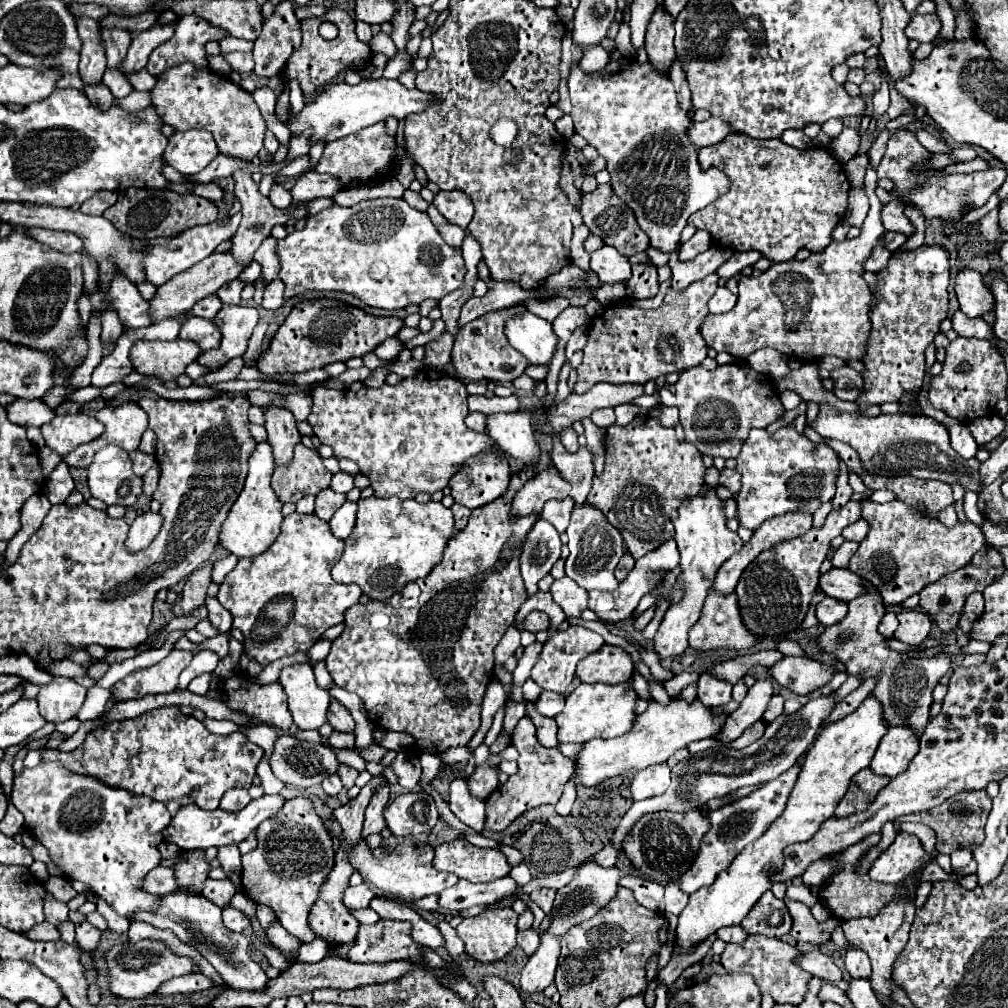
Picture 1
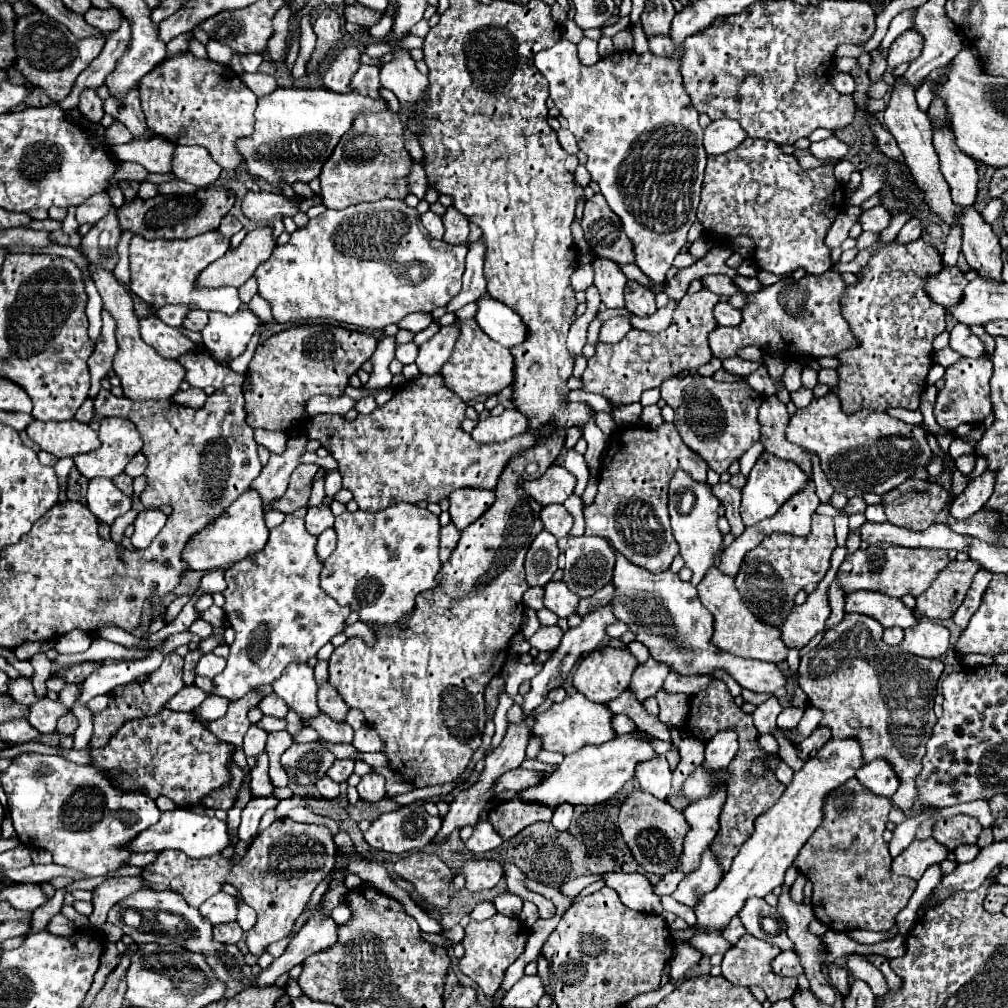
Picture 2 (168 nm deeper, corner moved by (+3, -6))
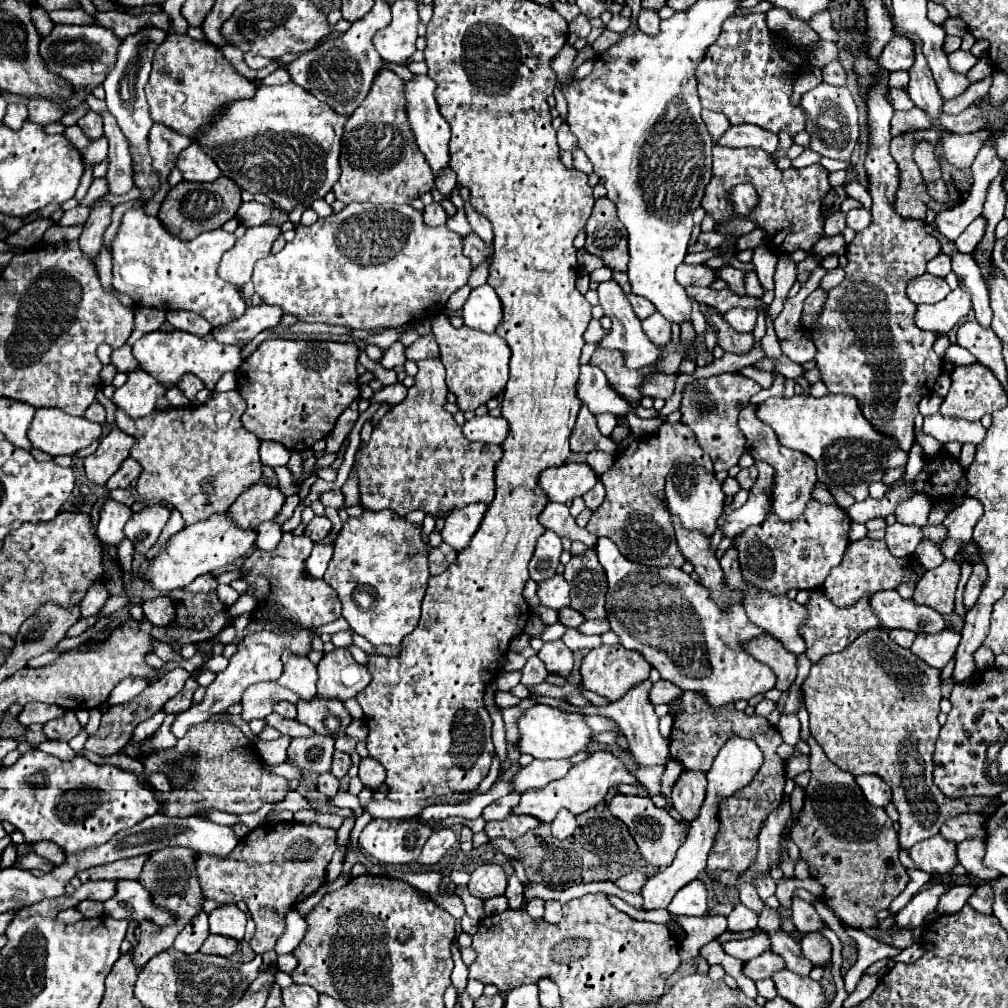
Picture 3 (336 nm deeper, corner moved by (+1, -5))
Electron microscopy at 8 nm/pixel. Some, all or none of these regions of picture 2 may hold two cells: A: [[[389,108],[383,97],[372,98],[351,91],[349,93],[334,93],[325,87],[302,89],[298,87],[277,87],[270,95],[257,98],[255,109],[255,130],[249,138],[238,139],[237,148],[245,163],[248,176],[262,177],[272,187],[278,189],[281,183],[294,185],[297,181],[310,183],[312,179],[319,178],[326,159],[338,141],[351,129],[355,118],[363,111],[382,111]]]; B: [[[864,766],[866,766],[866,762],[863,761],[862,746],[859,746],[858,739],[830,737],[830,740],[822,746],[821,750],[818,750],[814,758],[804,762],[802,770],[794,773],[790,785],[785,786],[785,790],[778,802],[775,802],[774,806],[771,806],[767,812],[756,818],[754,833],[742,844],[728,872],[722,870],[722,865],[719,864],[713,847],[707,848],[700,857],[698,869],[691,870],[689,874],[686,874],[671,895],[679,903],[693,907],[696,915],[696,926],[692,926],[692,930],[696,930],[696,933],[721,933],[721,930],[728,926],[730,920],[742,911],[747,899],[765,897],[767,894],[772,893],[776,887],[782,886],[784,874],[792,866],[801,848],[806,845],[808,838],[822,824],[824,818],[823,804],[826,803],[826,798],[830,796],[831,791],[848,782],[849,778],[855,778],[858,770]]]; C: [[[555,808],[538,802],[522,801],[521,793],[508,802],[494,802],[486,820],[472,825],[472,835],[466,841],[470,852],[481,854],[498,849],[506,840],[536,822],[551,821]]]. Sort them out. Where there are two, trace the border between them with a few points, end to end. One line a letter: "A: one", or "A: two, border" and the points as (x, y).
A: one
B: two, border (725, 872), (711, 890), (695, 900), (693, 906)
C: two, border (487, 818), (494, 830), (503, 841)

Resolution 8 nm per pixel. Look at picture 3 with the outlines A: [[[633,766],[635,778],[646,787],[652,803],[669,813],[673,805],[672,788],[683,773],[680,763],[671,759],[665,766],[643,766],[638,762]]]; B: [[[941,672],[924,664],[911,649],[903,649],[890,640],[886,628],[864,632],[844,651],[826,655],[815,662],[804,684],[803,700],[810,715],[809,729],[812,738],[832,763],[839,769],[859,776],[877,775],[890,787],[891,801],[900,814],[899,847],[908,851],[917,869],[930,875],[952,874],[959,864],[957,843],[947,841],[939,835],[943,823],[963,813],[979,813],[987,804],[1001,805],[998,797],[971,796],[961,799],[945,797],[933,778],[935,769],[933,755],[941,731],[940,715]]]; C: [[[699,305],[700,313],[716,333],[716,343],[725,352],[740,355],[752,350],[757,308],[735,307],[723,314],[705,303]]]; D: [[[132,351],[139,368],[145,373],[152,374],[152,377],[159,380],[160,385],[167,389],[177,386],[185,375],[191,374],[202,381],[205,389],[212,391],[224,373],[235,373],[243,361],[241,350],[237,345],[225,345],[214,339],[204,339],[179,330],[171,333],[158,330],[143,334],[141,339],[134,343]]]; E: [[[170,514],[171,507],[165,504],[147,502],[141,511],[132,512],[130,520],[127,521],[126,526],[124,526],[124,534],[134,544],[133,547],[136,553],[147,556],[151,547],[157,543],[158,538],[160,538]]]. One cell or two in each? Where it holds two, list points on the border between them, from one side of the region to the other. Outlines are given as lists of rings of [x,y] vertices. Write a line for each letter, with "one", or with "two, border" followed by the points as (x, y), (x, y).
A: two, border (665, 766), (659, 788), (665, 797), (670, 798)
B: two, border (938, 834), (920, 840), (909, 851)
C: two, border (723, 314), (722, 316), (738, 332), (752, 334)
D: one
E: one

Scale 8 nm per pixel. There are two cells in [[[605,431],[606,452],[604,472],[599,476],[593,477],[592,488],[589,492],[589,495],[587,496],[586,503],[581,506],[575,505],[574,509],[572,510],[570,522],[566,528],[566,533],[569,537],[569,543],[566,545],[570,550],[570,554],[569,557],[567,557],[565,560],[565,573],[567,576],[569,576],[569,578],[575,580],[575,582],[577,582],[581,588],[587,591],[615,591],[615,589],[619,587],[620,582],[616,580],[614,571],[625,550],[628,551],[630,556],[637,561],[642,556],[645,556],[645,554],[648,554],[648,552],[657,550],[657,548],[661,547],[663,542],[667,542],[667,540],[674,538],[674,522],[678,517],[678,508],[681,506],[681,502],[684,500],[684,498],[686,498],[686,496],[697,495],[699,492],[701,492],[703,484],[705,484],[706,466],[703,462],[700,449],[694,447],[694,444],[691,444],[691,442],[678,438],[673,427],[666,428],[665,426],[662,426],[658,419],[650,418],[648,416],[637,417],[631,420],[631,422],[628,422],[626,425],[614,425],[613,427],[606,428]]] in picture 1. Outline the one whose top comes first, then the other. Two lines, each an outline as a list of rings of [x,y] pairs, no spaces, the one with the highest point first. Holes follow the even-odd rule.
[[[648,416],[637,417],[626,425],[614,425],[613,427],[606,428],[605,431],[606,452],[604,472],[599,476],[593,477],[592,488],[587,496],[586,504],[601,511],[609,524],[612,524],[614,528],[617,528],[617,531],[620,532],[621,537],[623,537],[625,550],[628,551],[630,556],[637,561],[642,556],[645,556],[645,554],[648,554],[648,552],[657,550],[657,548],[661,547],[663,542],[667,542],[667,540],[671,540],[671,538],[675,537],[674,522],[678,517],[678,508],[681,506],[681,502],[686,498],[686,496],[697,495],[701,492],[701,488],[703,488],[703,484],[705,484],[706,466],[703,462],[700,449],[694,447],[694,444],[691,444],[691,442],[678,438],[673,427],[666,428],[665,426],[662,426],[661,422],[656,418],[650,418]]]
[[[584,503],[581,506],[575,505],[566,533],[569,537],[566,545],[570,550],[565,560],[566,575],[587,591],[615,591],[620,582],[616,580],[614,571],[625,551],[623,537],[617,528],[609,524],[601,511]]]

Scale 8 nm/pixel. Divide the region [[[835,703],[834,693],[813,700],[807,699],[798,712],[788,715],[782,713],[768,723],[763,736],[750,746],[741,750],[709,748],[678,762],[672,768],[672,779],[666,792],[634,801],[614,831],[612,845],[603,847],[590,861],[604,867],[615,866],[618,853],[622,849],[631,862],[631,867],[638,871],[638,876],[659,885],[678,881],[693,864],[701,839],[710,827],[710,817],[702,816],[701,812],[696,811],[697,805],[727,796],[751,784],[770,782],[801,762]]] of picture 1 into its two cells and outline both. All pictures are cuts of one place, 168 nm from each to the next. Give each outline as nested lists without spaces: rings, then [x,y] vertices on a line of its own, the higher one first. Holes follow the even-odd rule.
[[[834,693],[828,696],[822,695],[813,700],[807,699],[798,712],[788,715],[782,713],[773,722],[768,723],[763,736],[750,746],[741,748],[741,750],[735,750],[735,748],[709,748],[678,762],[672,768],[672,779],[666,792],[649,799],[634,801],[631,808],[620,820],[619,827],[614,831],[612,845],[603,847],[600,852],[590,858],[590,861],[594,861],[598,865],[604,865],[604,867],[615,866],[618,853],[623,847],[625,835],[634,829],[634,824],[645,814],[657,811],[690,812],[697,809],[698,804],[727,796],[729,793],[739,790],[739,788],[777,779],[783,772],[803,760],[807,750],[815,742],[825,717],[829,716],[833,707],[835,707],[835,703]]]
[[[696,809],[683,813],[652,812],[641,817],[634,824],[634,829],[625,835],[622,850],[631,862],[631,867],[638,871],[638,876],[659,885],[667,885],[669,882],[678,881],[679,877],[689,870],[694,856],[697,856],[701,839],[709,827],[710,817],[702,816]]]

